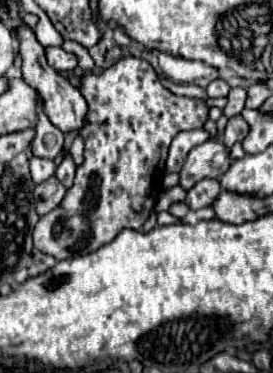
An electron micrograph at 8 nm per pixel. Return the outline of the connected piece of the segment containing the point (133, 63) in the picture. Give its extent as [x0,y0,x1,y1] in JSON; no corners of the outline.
[33,55,209,261]

